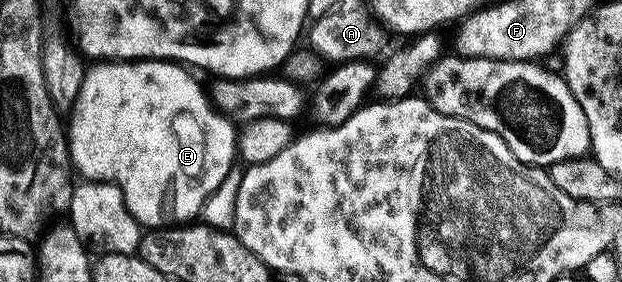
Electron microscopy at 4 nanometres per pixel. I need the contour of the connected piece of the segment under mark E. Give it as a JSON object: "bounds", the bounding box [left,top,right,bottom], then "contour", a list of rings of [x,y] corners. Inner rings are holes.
{"bounds":[66,60,238,230],"contour":[[[109,60],[96,62],[85,71],[82,78],[82,90],[78,90],[78,98],[73,102],[70,109],[70,117],[66,120],[66,135],[68,137],[68,154],[72,158],[73,169],[80,172],[85,181],[101,180],[107,184],[116,184],[126,198],[126,206],[130,214],[134,214],[137,222],[148,230],[159,230],[169,226],[184,226],[195,221],[203,213],[204,204],[208,195],[226,178],[226,174],[234,166],[238,153],[236,150],[237,125],[233,124],[228,117],[223,116],[212,107],[207,91],[191,76],[193,73],[187,67],[171,60]]]}

